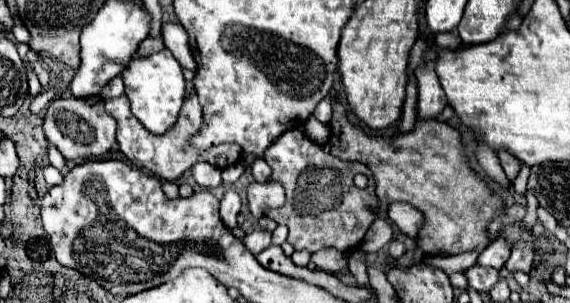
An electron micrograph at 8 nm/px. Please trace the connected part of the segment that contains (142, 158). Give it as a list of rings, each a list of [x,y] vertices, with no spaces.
[[[192,90],[186,100],[184,100],[184,106],[180,110],[180,116],[176,120],[176,124],[164,132],[164,134],[150,134],[144,126],[140,126],[140,122],[134,118],[134,114],[130,112],[130,102],[126,96],[120,96],[120,98],[110,98],[106,100],[106,112],[116,120],[118,124],[118,130],[116,130],[116,140],[118,140],[118,148],[120,152],[138,168],[146,168],[148,172],[172,182],[176,178],[180,178],[186,170],[190,170],[196,162],[210,162],[214,164],[216,168],[224,170],[228,166],[234,166],[240,162],[240,156],[242,156],[242,148],[236,146],[236,144],[222,144],[222,146],[216,146],[216,148],[210,148],[210,150],[196,150],[188,144],[188,138],[192,134],[196,134],[196,130],[200,130],[202,126],[202,110],[200,110],[200,104],[198,104],[198,98],[196,98],[196,92]]]

